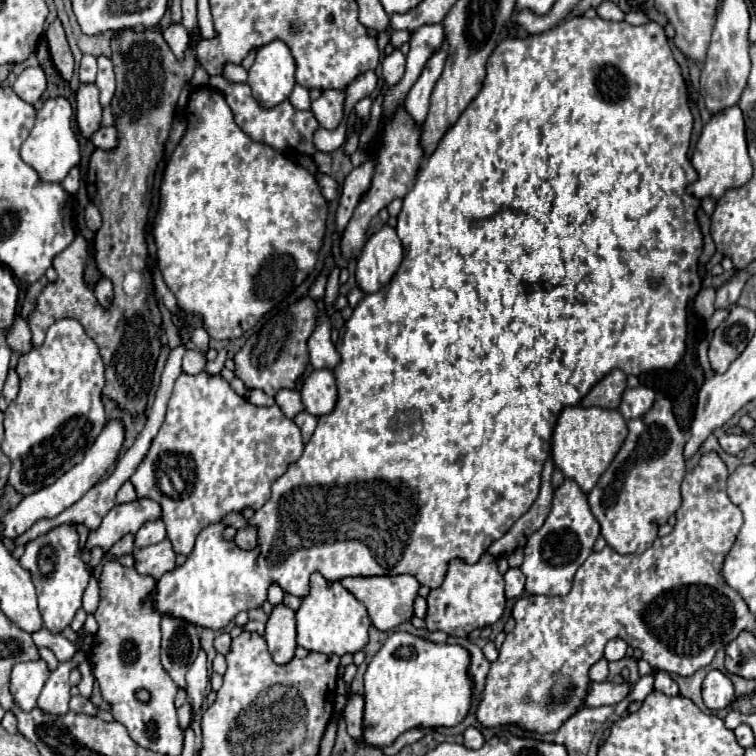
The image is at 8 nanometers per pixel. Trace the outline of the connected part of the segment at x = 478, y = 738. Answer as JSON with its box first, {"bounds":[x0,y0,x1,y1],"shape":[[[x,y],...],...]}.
{"bounds":[464,727,484,749],"shape":[[[468,727],[468,729],[464,731],[464,745],[466,745],[468,749],[478,749],[482,743],[484,743],[484,737],[482,737],[480,729]]]}

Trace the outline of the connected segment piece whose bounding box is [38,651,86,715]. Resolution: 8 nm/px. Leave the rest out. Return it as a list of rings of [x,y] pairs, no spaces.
[[[78,651],[70,661],[64,661],[58,665],[56,671],[50,673],[48,681],[44,683],[44,689],[38,697],[38,709],[50,715],[66,715],[68,703],[70,703],[70,683],[68,675],[74,667],[80,667],[80,663],[86,659],[82,651]]]

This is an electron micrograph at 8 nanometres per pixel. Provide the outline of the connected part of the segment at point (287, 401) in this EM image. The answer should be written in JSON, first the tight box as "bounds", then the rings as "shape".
{"bounds":[276,389,304,419],"shape":[[[282,389],[282,391],[278,391],[276,393],[276,405],[282,409],[282,413],[288,419],[294,419],[300,411],[304,411],[300,393],[294,391],[294,389]]]}

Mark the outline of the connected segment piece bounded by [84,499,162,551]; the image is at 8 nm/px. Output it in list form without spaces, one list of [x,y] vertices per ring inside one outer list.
[[[136,499],[132,503],[114,505],[114,509],[110,509],[110,513],[102,519],[102,525],[88,533],[84,549],[92,551],[100,547],[102,551],[110,551],[110,547],[126,533],[136,533],[146,521],[160,517],[160,505],[152,499]]]

